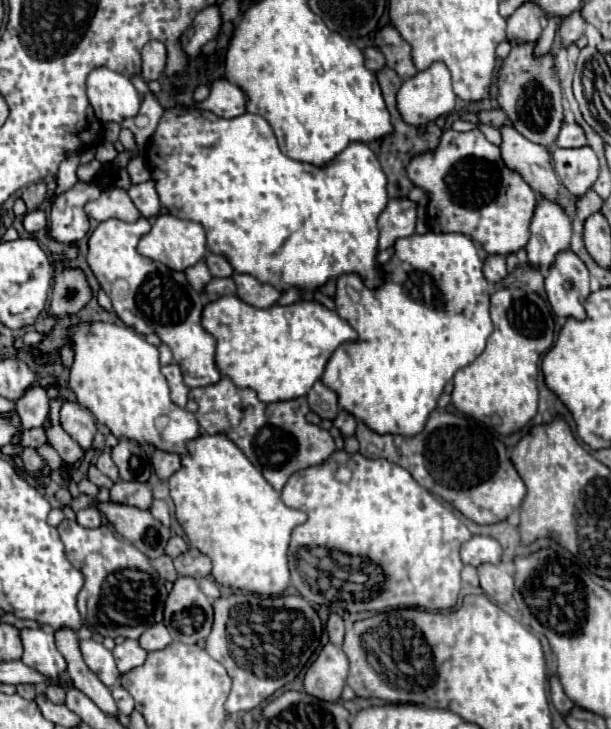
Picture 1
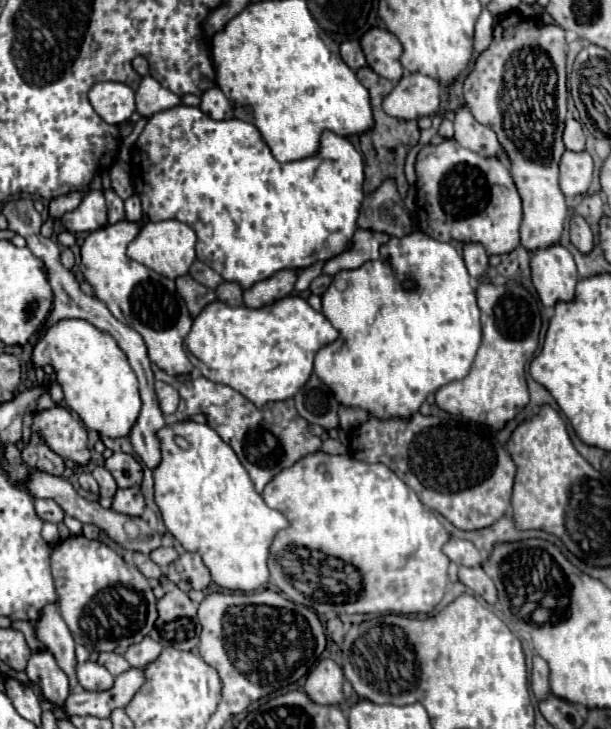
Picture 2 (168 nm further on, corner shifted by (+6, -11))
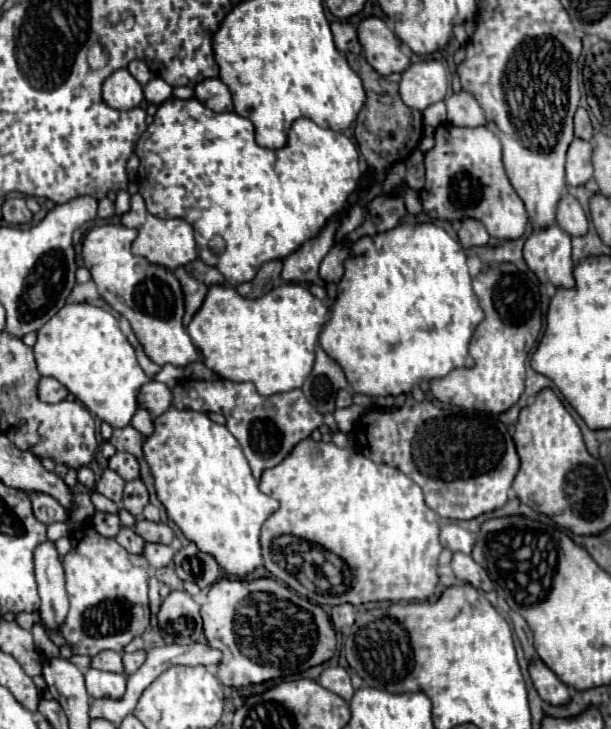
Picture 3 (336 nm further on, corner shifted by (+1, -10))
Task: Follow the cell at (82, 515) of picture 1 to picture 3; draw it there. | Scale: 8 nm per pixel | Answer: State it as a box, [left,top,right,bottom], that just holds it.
[91,512,121,538]

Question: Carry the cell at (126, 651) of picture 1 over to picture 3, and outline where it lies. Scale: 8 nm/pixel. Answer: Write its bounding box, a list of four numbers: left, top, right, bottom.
[89,650,123,672]

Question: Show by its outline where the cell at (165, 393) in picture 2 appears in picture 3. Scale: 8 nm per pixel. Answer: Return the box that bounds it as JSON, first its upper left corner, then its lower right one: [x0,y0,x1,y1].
[139,380,173,418]

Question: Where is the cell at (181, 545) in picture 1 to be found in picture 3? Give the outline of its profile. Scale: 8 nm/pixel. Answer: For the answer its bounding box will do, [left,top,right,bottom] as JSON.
[143,542,175,568]

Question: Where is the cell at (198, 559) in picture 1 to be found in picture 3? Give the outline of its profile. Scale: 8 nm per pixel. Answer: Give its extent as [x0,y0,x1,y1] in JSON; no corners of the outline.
[173,542,219,588]

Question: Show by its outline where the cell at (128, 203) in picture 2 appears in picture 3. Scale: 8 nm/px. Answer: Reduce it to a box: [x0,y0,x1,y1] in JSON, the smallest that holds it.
[121,193,197,270]

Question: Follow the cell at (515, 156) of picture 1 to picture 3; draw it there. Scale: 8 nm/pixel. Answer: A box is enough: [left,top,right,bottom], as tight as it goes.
[445,88,487,126]

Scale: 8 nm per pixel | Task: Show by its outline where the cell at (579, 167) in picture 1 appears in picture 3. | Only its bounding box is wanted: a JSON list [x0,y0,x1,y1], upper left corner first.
[567,138,593,186]

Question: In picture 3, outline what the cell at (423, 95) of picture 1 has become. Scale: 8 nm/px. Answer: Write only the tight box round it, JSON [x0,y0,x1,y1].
[399,60,447,110]

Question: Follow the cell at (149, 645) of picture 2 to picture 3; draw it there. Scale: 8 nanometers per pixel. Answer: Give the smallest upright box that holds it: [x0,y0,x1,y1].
[123,650,145,676]

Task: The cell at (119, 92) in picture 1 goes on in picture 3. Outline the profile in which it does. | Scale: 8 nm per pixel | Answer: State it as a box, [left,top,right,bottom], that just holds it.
[103,68,143,110]

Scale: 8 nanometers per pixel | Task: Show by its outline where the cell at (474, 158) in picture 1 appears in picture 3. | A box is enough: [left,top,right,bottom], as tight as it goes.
[421,122,527,240]

